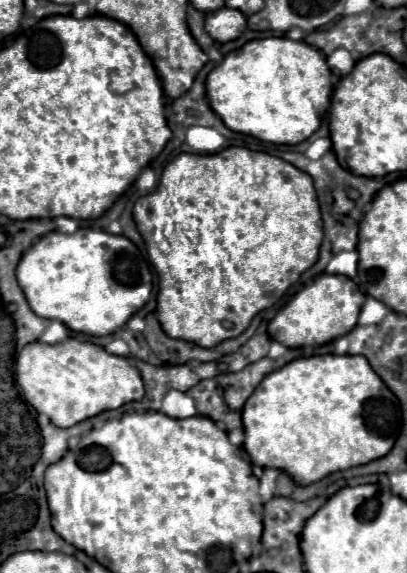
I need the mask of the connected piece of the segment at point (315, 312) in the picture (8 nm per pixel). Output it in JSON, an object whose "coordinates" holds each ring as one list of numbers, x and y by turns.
{"coordinates":[[322,274,318,276,310,285,305,285,304,290,300,290,294,296,292,302,288,302,268,324,268,334,272,340,288,346,288,348,302,348,302,346,320,346,326,342,332,342,338,336,348,334,358,320,360,308,364,304,366,296,360,292,360,288,356,286,354,280,346,278,346,276,338,276,338,274]]}

